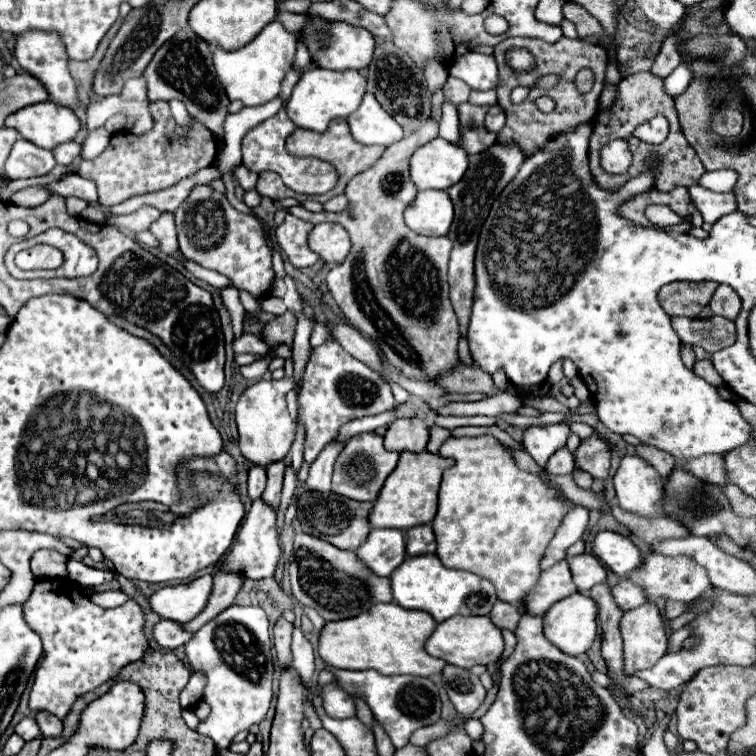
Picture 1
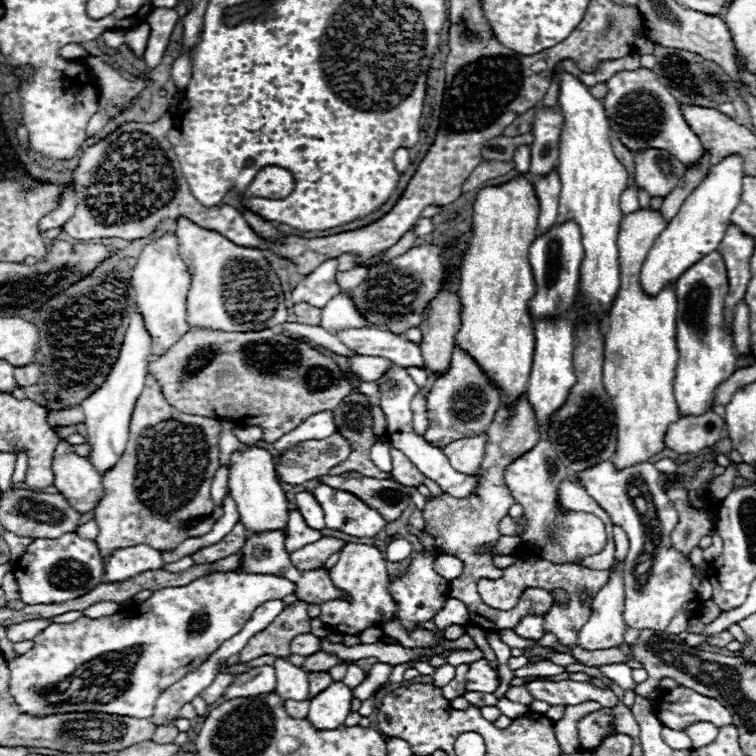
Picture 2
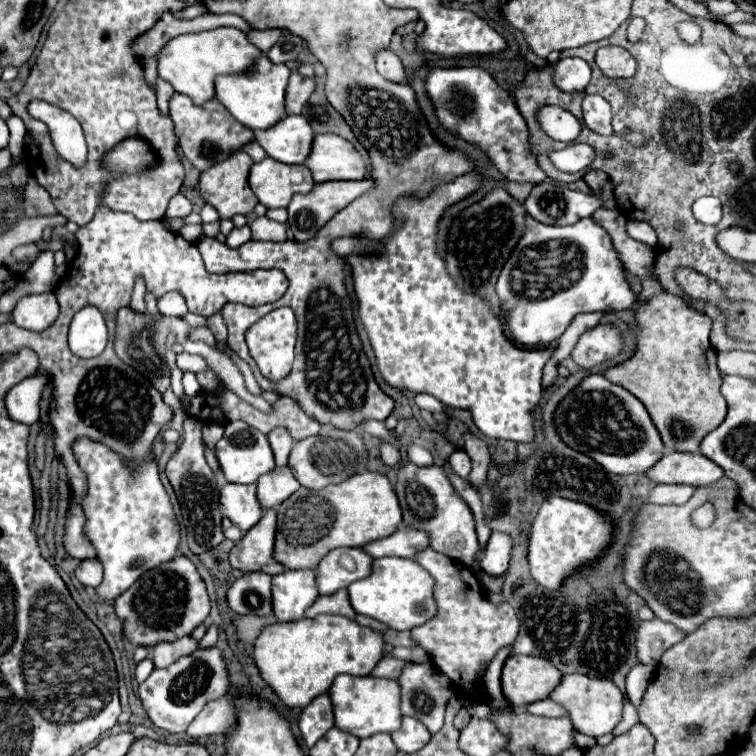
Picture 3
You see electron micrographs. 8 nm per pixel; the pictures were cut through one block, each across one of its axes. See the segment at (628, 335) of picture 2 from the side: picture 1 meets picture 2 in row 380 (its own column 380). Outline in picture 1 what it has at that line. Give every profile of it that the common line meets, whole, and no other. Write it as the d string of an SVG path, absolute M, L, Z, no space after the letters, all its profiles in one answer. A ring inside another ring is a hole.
M394 602L376 604L360 616L328 622L322 628L318 652L322 660L332 668L344 670L378 670L380 674L418 674L434 676L446 666L444 660L426 652L424 644L434 632L436 620L420 610L406 610Z

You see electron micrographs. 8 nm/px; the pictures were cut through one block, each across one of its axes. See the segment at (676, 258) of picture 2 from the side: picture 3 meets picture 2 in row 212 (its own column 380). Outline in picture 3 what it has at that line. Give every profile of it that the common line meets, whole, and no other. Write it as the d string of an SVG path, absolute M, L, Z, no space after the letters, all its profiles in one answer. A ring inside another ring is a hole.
M336 676L330 698L334 704L336 726L352 732L358 738L372 736L372 732L394 732L400 728L402 712L400 712L400 684L392 678L374 678L374 676Z

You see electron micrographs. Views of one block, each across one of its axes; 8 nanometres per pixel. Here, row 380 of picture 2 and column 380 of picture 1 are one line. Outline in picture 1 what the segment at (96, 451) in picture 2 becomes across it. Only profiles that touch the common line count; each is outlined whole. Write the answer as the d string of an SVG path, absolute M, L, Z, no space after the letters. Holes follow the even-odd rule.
M366 92L362 104L352 116L348 116L352 136L360 144L384 144L390 146L402 138L402 126Z

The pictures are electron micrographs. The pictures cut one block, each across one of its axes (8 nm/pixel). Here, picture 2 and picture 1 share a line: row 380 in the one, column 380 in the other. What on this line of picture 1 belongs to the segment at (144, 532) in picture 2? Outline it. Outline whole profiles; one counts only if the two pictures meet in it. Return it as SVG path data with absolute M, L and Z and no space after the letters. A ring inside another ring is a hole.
M336 118L332 120L330 128L326 132L312 132L312 130L296 130L290 138L288 138L288 150L296 156L316 156L320 160L326 160L330 164L336 166L338 174L340 174L340 180L338 180L338 186L332 190L334 194L342 194L348 180L354 178L356 174L368 170L382 154L384 154L384 146L364 146L360 142L356 142L350 134L350 128L348 128L348 122L344 118Z

